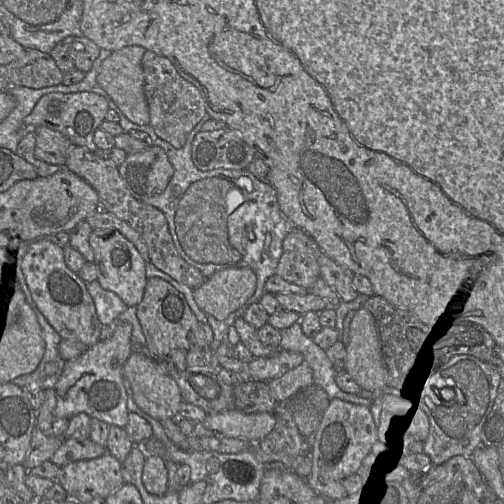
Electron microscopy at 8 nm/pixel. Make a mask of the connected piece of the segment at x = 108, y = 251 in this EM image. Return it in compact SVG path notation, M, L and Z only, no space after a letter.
M116 229L93 230L89 244L98 267L97 281L105 290L118 295L127 307L137 306L143 299L147 283L146 262L136 247Z

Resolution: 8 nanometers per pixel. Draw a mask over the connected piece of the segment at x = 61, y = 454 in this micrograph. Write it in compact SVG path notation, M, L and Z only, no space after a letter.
M90 437L86 439L64 439L50 461L59 467L71 462L91 460L107 453L106 446L93 442Z

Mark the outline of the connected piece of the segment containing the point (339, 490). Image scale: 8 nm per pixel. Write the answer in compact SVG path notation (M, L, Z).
M331 399L314 436L311 449L312 472L306 481L326 500L338 500L347 495L341 481L356 473L364 457L371 452L375 439L375 422L370 407Z

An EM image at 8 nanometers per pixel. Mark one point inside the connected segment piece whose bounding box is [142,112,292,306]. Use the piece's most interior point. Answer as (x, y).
(221, 218)

